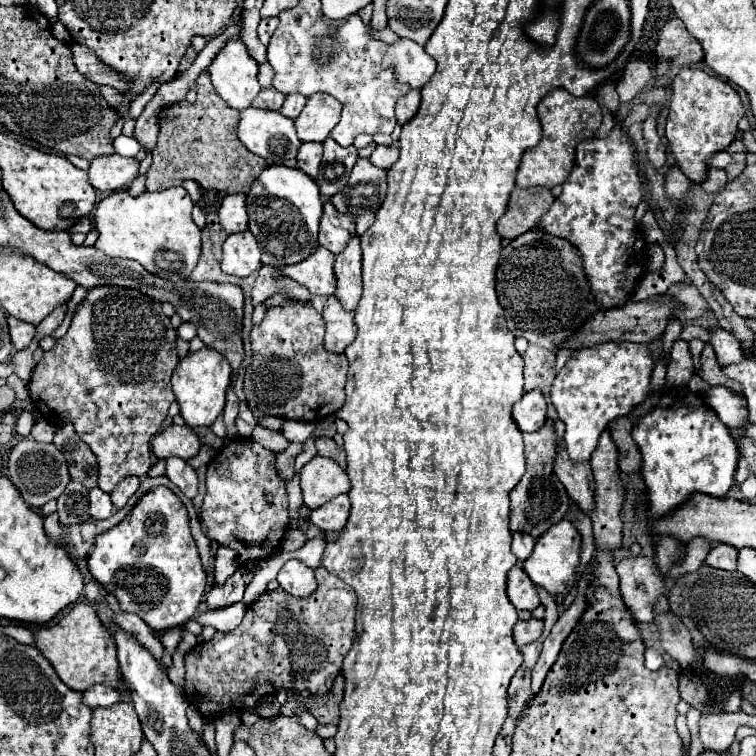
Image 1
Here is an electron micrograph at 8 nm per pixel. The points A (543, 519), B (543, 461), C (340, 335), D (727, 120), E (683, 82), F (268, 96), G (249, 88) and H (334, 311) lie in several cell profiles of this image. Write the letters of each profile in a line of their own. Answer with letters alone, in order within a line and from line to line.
A B
C H
D E
F
G

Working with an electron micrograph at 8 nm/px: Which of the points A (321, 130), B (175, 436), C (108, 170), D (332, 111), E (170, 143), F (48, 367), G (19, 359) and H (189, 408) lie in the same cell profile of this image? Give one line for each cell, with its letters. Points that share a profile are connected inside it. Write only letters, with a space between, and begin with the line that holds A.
A D
B
C
E
F
G
H

